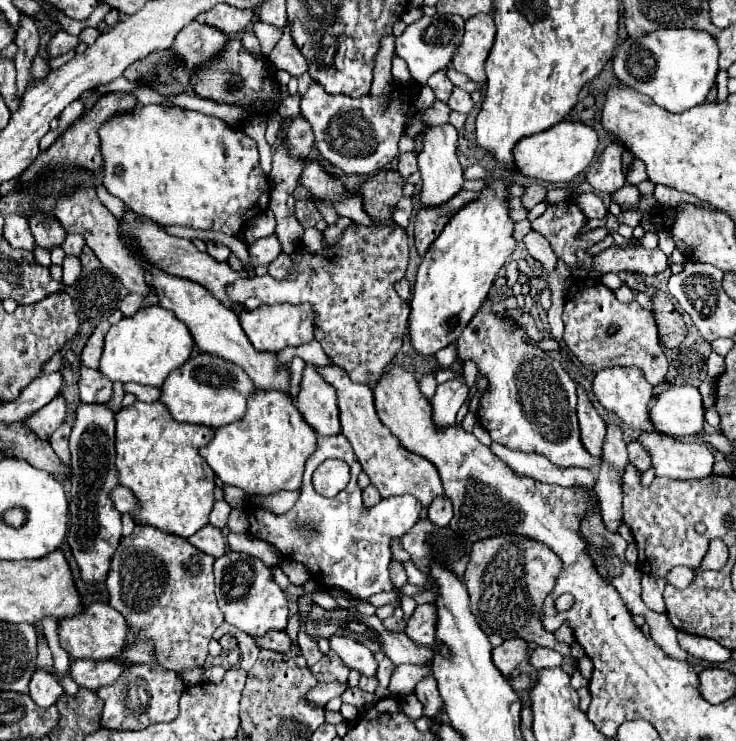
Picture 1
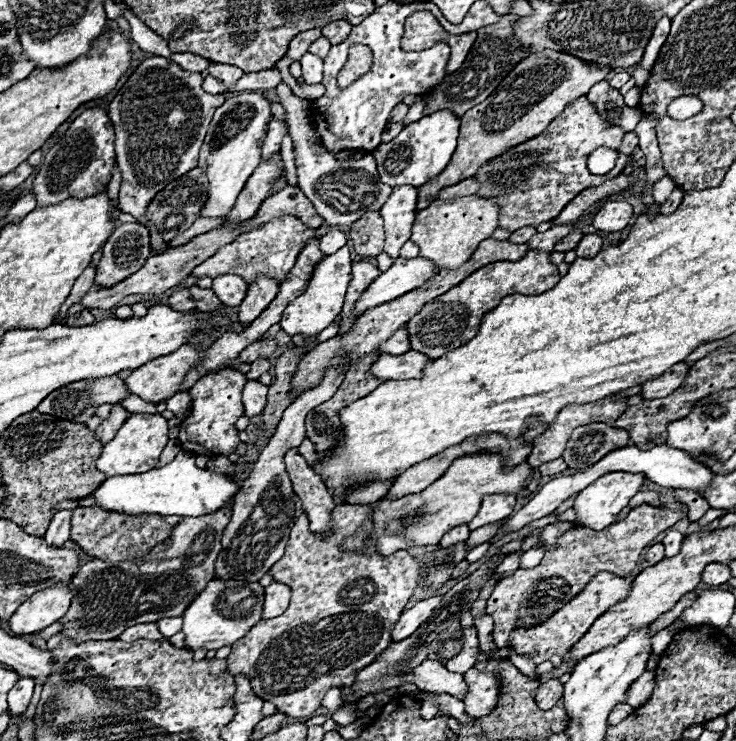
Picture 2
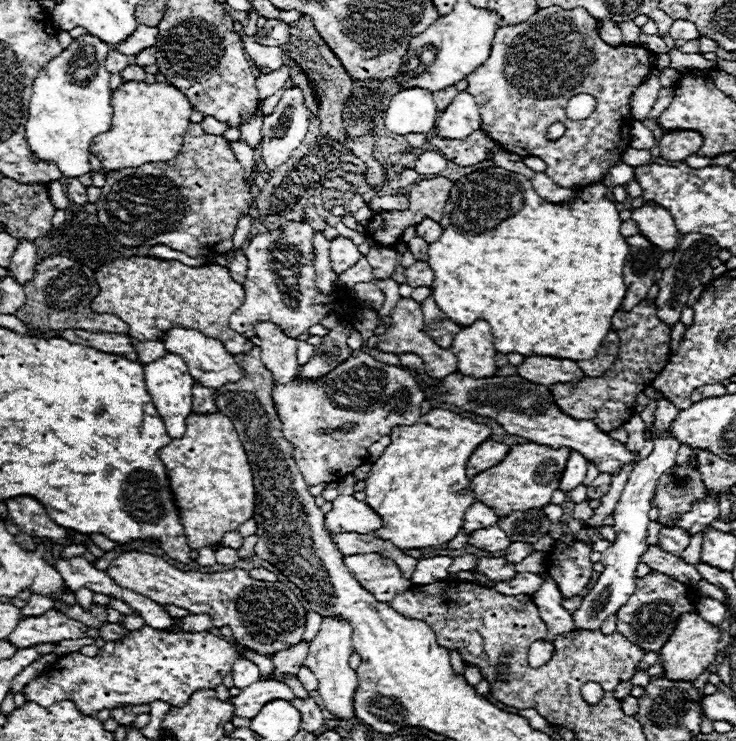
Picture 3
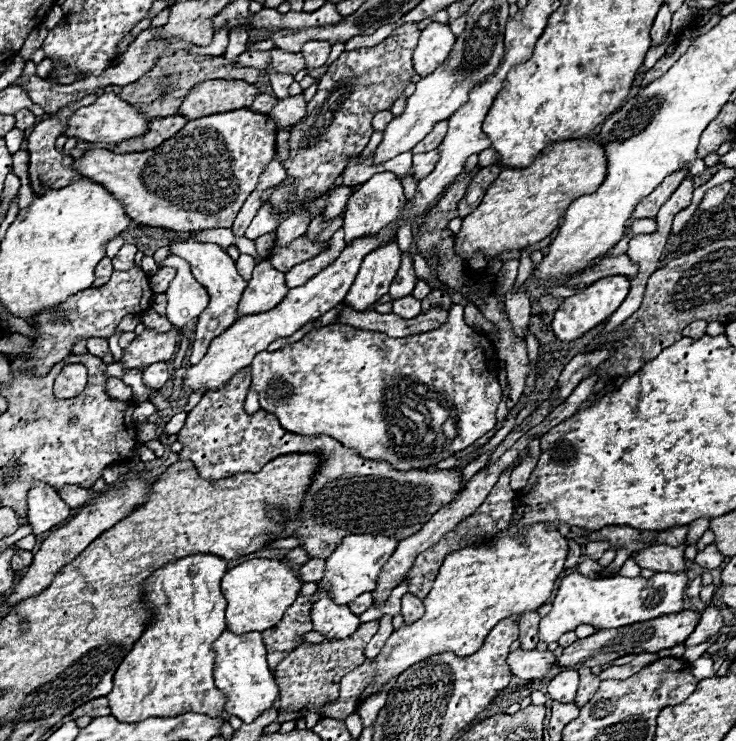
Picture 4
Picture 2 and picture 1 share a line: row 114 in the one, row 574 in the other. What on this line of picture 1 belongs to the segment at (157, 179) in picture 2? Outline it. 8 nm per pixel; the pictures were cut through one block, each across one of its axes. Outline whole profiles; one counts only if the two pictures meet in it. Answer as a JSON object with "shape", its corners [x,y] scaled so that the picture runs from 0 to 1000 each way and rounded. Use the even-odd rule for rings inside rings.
{"shape":[[[185,710],[174,726],[163,729],[163,737],[152,753],[152,767],[144,783],[149,818],[158,821],[171,837],[177,848],[174,866],[207,866],[212,877],[212,891],[226,904],[236,904],[245,910],[250,904],[277,899],[283,888],[283,866],[288,864],[288,853],[304,839],[304,831],[293,815],[288,761],[291,753],[264,740],[253,726],[217,718],[215,713],[204,710]]]}

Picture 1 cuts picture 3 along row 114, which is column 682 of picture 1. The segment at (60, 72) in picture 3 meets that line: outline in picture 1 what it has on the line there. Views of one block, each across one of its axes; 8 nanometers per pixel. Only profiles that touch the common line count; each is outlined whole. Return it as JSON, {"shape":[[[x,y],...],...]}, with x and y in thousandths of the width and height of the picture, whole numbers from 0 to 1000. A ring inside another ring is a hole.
{"shape":[[[902,38],[872,51],[851,49],[832,76],[837,105],[861,121],[883,130],[889,140],[908,151],[929,151],[957,138],[976,97],[976,62],[970,51],[951,40]]]}

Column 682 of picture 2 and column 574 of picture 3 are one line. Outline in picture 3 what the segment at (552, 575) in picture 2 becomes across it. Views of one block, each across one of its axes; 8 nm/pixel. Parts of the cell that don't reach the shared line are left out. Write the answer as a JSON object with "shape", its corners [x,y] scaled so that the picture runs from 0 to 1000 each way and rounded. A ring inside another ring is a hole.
{"shape":[[[799,675],[783,680],[783,683],[780,683],[780,691],[777,691],[777,696],[780,696],[783,702],[799,702],[799,699],[804,699],[804,694],[807,694],[807,688],[802,686]]]}

